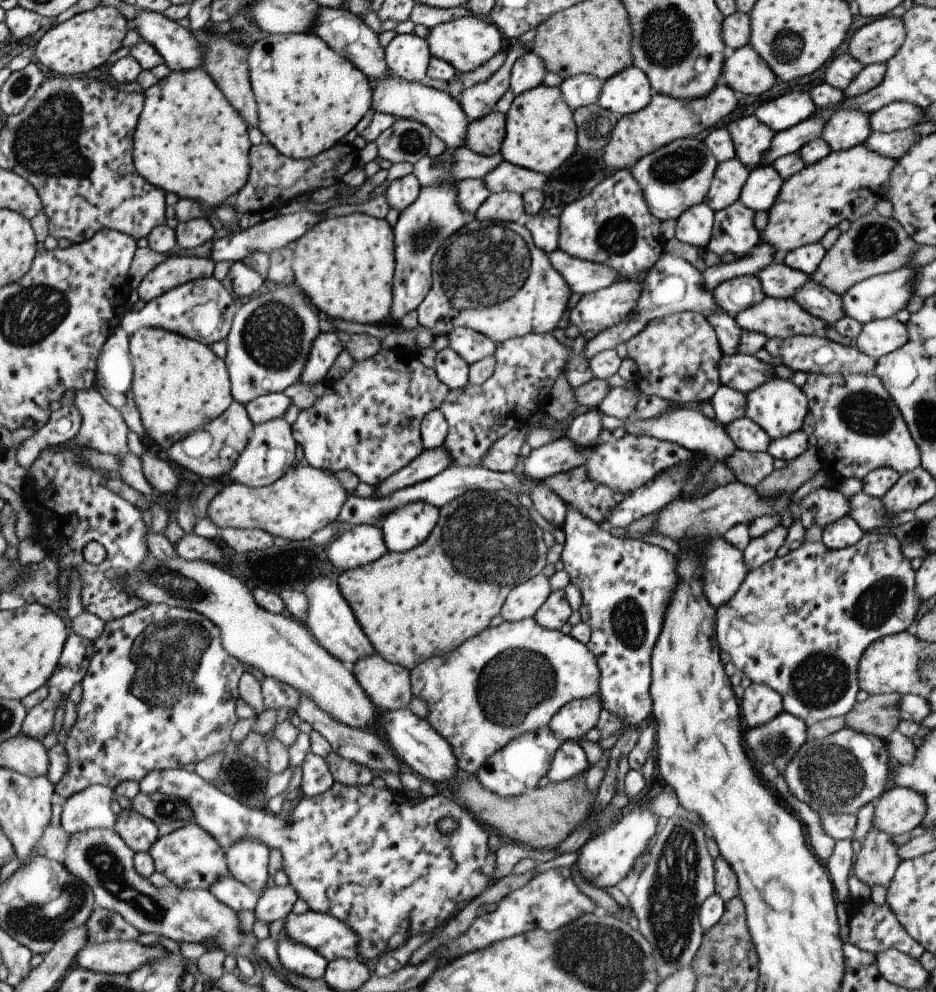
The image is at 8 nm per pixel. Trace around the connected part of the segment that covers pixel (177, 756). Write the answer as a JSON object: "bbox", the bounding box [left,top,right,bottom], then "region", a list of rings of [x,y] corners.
{"bbox":[54,604,244,801],"region":[[[147,604],[121,618],[107,621],[101,634],[92,643],[92,655],[86,673],[80,680],[82,693],[75,707],[75,721],[66,731],[67,738],[61,743],[67,755],[67,769],[61,779],[54,784],[54,797],[60,801],[72,794],[81,792],[89,785],[105,785],[111,790],[125,780],[137,780],[151,771],[182,768],[185,764],[195,764],[205,757],[223,752],[230,746],[229,734],[237,721],[234,706],[238,696],[238,680],[244,671],[241,663],[221,646],[220,630],[197,611],[183,607],[170,607],[166,604]]]}

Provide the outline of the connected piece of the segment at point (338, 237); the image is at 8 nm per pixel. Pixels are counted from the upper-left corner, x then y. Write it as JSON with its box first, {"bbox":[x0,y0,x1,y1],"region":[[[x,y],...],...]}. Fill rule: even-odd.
{"bbox":[291,213,394,325],"region":[[[351,213],[345,216],[327,218],[315,223],[309,230],[305,231],[298,239],[295,240],[295,248],[291,268],[294,274],[295,286],[299,288],[315,311],[321,311],[329,318],[337,320],[347,320],[347,322],[357,322],[357,324],[380,325],[389,322],[390,304],[392,301],[392,278],[394,273],[394,252],[393,252],[393,235],[392,227],[389,226],[385,219],[379,220],[363,213]]]}

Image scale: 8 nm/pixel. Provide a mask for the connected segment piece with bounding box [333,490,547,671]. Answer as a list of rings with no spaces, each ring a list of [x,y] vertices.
[[[500,490],[497,492],[489,491],[471,491],[460,494],[452,498],[447,504],[438,508],[437,522],[429,536],[415,548],[398,553],[395,551],[385,551],[377,560],[369,564],[358,566],[354,569],[347,569],[333,574],[333,579],[349,605],[352,613],[355,615],[358,625],[369,639],[375,654],[384,658],[387,662],[403,666],[405,670],[410,671],[416,664],[423,662],[426,658],[432,656],[441,656],[455,650],[459,644],[465,642],[468,638],[480,633],[481,630],[489,626],[489,620],[500,611],[501,605],[505,600],[508,590],[514,586],[525,582],[537,575],[541,568],[545,566],[546,546],[541,538],[544,530],[531,519],[529,512],[519,503],[517,495],[509,491]]]

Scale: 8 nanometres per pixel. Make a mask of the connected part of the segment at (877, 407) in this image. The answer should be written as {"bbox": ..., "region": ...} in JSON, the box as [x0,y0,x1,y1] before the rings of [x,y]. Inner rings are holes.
{"bbox":[800,373,920,481],"region":[[[807,373],[806,381],[800,389],[805,395],[808,411],[814,420],[813,434],[824,461],[823,472],[831,481],[846,478],[861,480],[870,470],[877,467],[889,467],[897,474],[903,474],[920,466],[918,448],[907,430],[900,410],[894,405],[878,376],[872,373],[867,375]]]}

